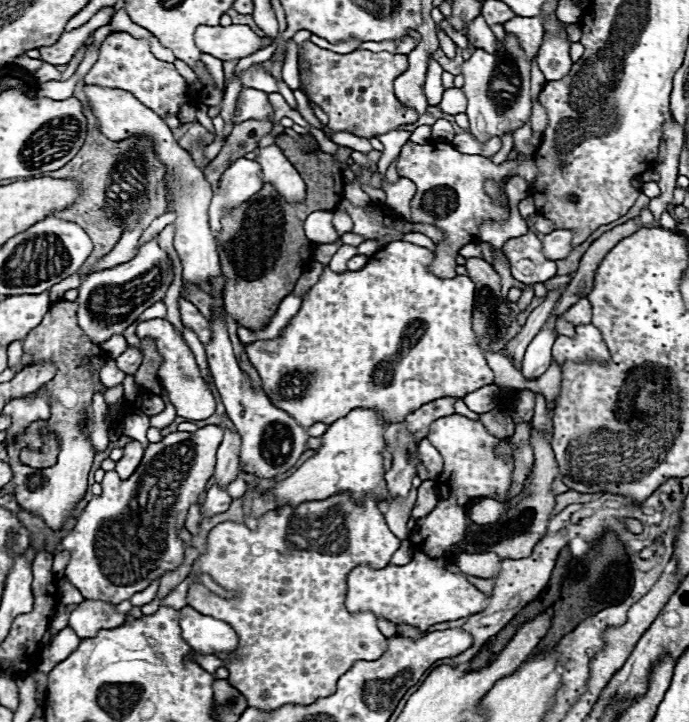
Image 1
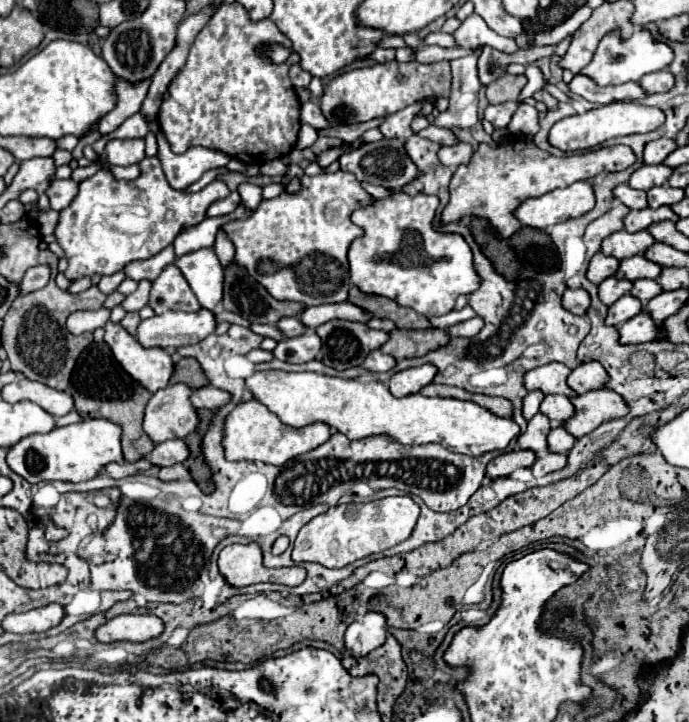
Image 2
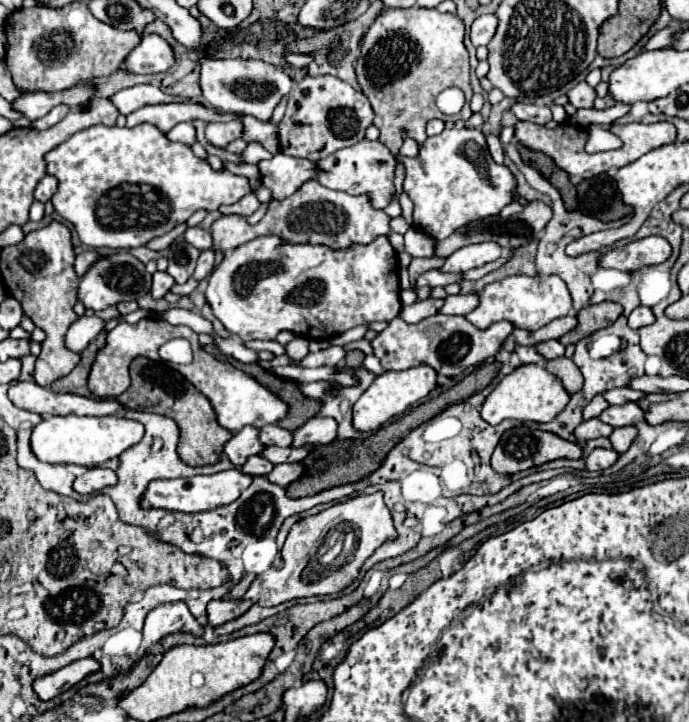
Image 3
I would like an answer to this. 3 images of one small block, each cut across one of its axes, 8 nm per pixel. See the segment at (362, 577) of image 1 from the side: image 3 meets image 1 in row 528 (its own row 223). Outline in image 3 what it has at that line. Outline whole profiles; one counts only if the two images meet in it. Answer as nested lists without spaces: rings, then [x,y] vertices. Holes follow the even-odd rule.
[[[446,128],[426,140],[418,156],[396,156],[404,166],[404,190],[414,202],[414,228],[442,240],[468,222],[498,214],[512,200],[516,180],[506,166],[498,166],[478,128]]]

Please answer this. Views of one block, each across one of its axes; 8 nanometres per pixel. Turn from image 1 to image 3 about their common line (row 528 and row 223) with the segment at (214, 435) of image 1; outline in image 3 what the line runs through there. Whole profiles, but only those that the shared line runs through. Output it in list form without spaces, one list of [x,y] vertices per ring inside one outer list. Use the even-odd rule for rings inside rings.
[[[152,124],[128,126],[94,126],[86,132],[74,134],[66,144],[60,144],[44,156],[46,174],[58,180],[58,190],[52,196],[54,210],[74,224],[82,244],[92,248],[140,248],[156,236],[170,232],[174,226],[186,222],[196,210],[216,210],[222,204],[234,204],[250,192],[244,176],[228,170],[216,172],[208,162],[194,156],[192,148],[166,138]]]

